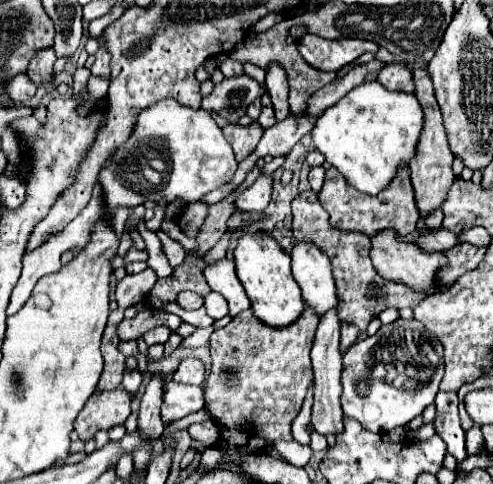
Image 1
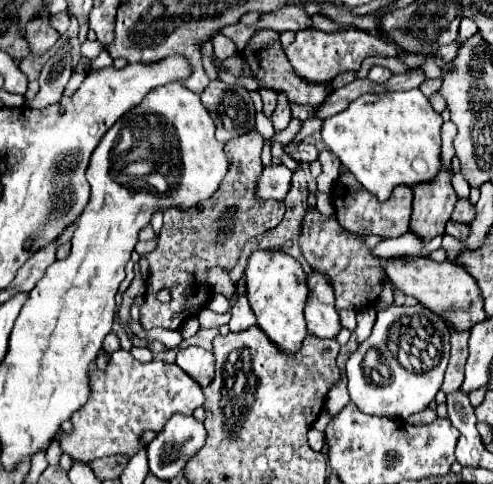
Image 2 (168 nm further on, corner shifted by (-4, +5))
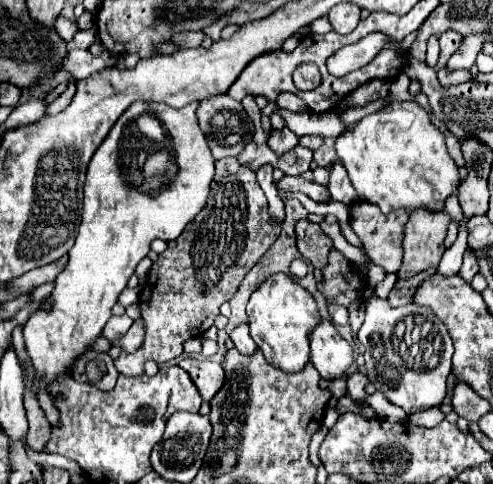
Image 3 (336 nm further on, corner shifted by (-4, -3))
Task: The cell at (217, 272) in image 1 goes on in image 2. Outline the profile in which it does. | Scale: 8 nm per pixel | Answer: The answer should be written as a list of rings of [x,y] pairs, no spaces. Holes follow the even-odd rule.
[[[246,292],[244,294],[238,294],[236,298],[236,304],[232,306],[232,318],[228,322],[230,330],[232,332],[238,332],[238,330],[244,330],[244,328],[250,328],[256,324],[256,316],[248,304],[248,298],[246,298]]]

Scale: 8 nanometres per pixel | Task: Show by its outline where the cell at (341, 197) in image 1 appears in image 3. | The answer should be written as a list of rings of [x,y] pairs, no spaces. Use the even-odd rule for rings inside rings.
[[[364,200],[352,204],[352,208],[350,208],[350,226],[352,226],[352,230],[362,240],[368,258],[376,266],[384,268],[386,274],[398,272],[398,268],[402,264],[402,236],[404,236],[406,220],[408,220],[408,212],[402,210],[402,208],[390,212],[390,214],[382,214],[376,204],[370,204],[370,202],[364,202]]]

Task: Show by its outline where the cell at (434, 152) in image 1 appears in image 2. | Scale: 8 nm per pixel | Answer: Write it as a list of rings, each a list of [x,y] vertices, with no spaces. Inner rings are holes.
[[[440,168],[440,172],[428,184],[416,184],[414,188],[414,212],[410,230],[422,236],[424,240],[432,240],[438,234],[444,234],[444,226],[450,220],[452,208],[458,200],[448,168]]]

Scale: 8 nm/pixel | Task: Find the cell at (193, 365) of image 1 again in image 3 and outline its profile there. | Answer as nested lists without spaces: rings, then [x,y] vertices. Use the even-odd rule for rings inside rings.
[[[182,358],[178,366],[190,374],[204,400],[212,400],[224,384],[224,368],[220,362]]]

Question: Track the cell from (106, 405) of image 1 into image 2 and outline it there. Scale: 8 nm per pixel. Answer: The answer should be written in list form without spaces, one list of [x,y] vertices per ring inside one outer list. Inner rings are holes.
[[[126,350],[114,352],[106,370],[94,368],[90,380],[90,400],[72,414],[70,420],[74,430],[70,434],[62,434],[60,438],[62,450],[80,462],[92,462],[96,458],[116,454],[134,456],[140,448],[144,448],[144,444],[138,440],[144,430],[158,432],[176,412],[192,416],[192,412],[204,404],[202,386],[176,364],[160,360],[142,364]]]

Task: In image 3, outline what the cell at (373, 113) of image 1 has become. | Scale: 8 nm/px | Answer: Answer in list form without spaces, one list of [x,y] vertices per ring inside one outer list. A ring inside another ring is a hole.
[[[392,102],[388,110],[378,110],[360,122],[352,126],[350,132],[342,134],[336,140],[336,152],[346,168],[352,186],[358,192],[358,198],[370,204],[380,206],[384,214],[404,208],[408,212],[416,208],[426,208],[430,212],[440,212],[444,210],[446,198],[458,192],[460,176],[458,176],[458,166],[450,158],[444,142],[444,134],[432,126],[428,112],[418,106],[416,102]]]

